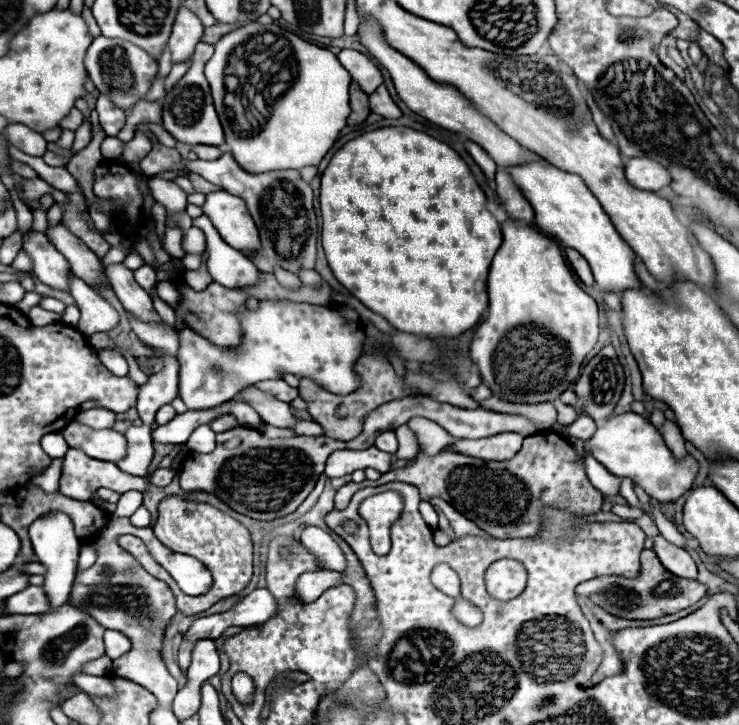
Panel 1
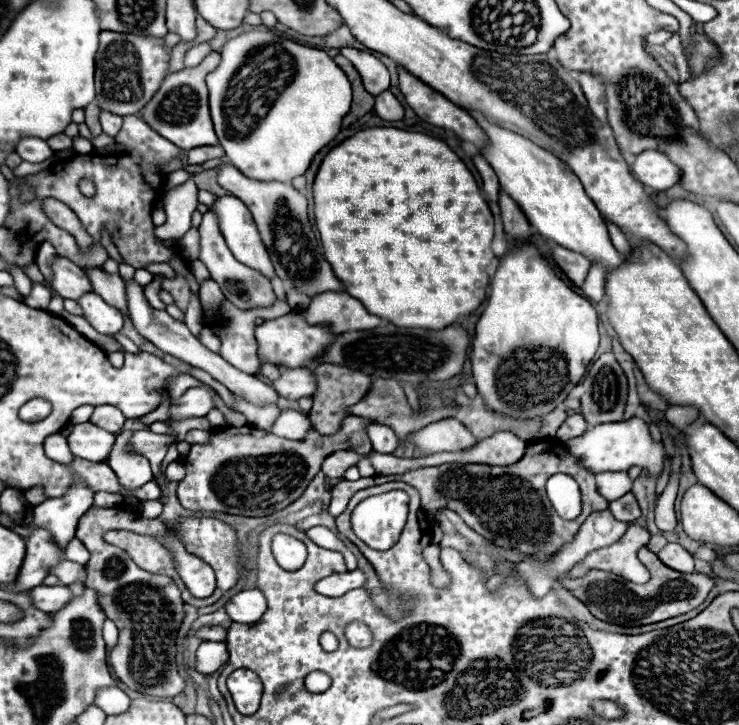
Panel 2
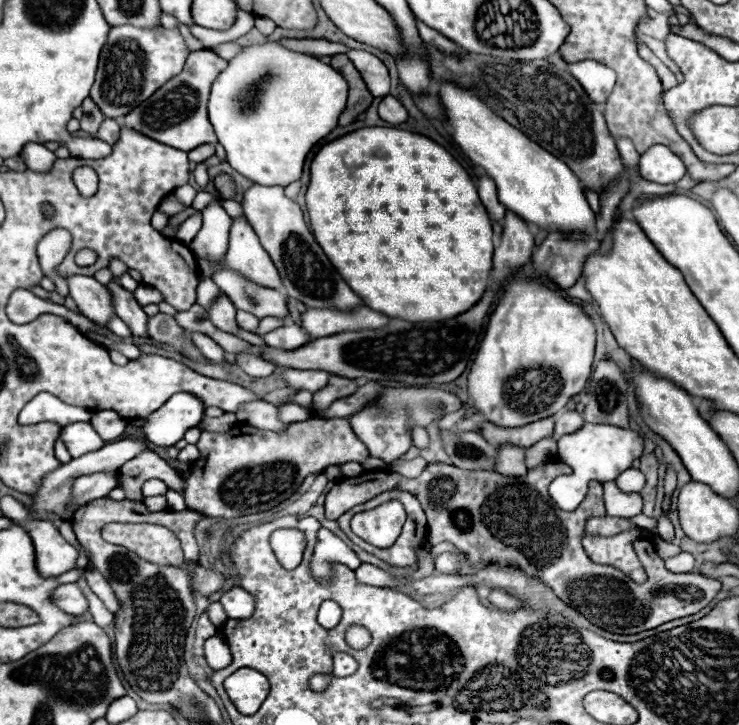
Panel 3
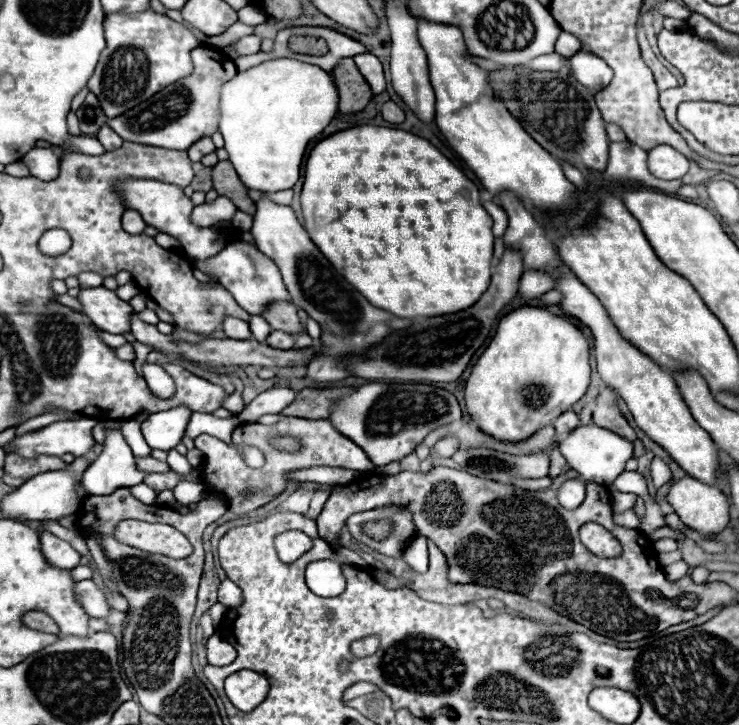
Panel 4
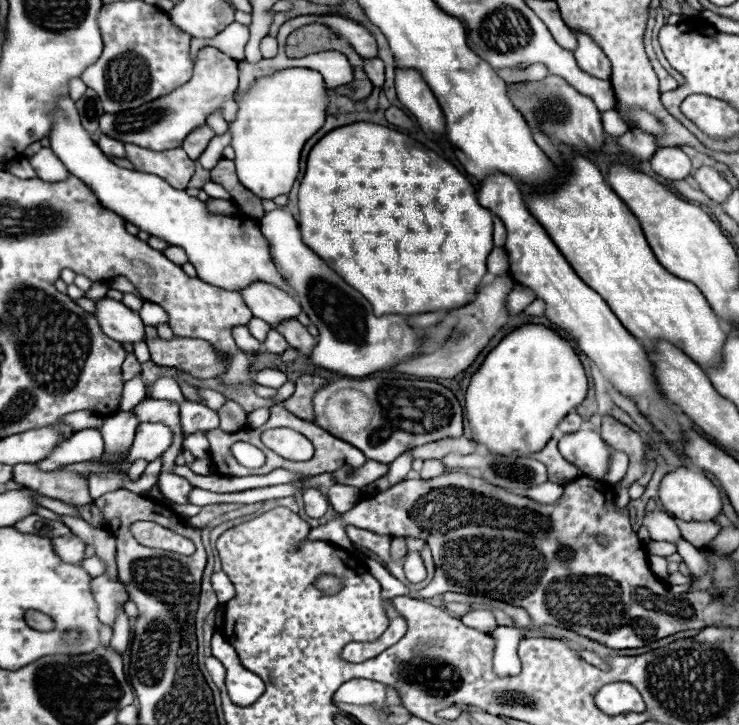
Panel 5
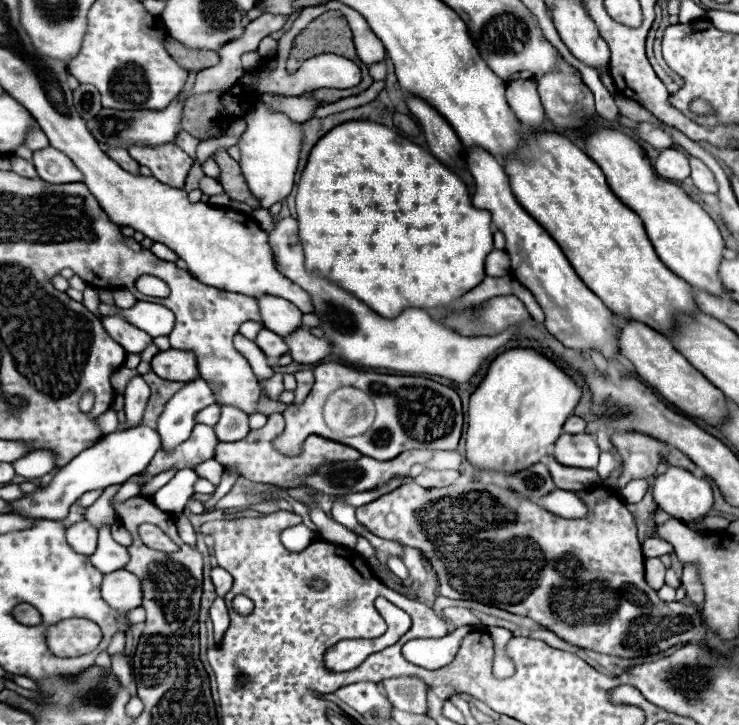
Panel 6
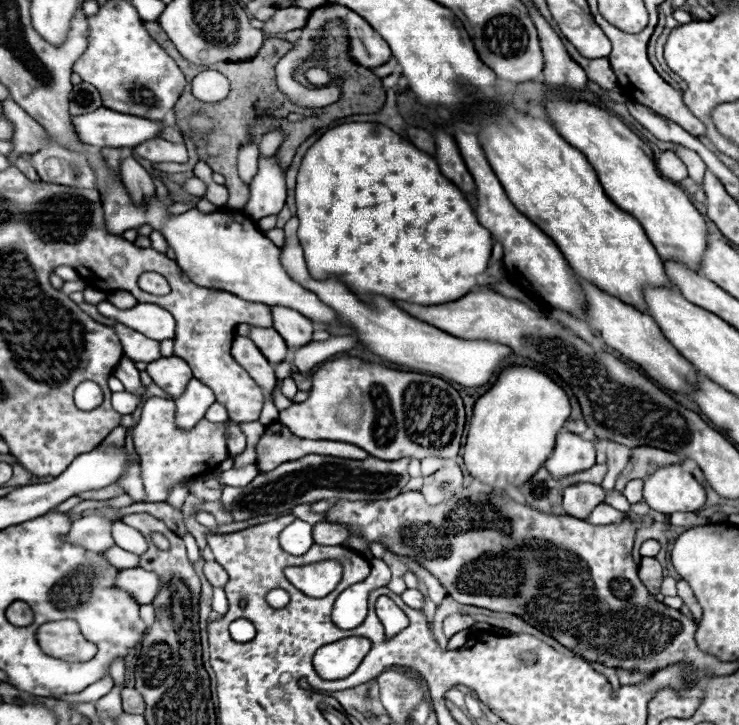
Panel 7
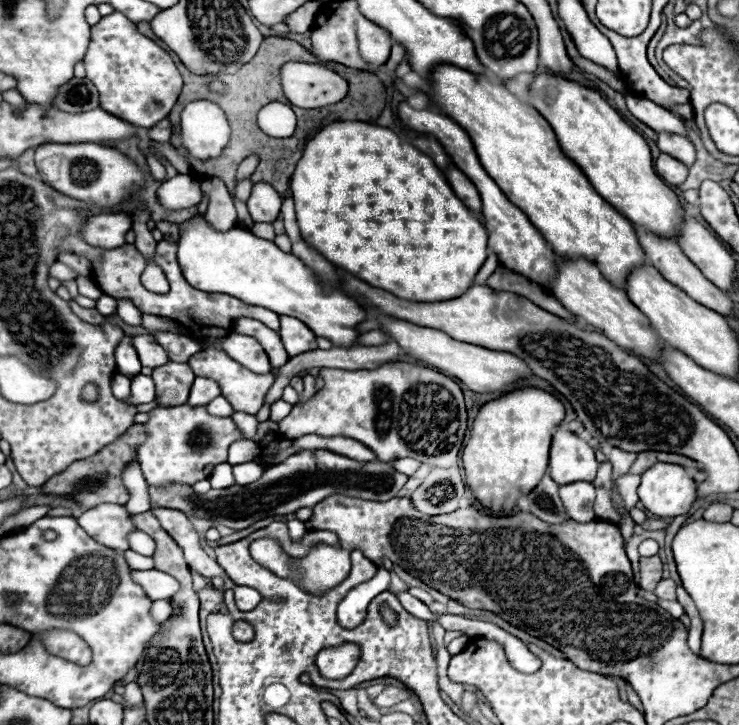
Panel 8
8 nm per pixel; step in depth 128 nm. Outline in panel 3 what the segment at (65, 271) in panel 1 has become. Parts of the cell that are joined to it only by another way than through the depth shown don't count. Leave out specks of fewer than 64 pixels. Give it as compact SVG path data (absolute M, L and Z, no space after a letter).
M68 276L66 282L70 286L70 296L78 304L80 312L94 324L108 326L110 318L116 316L110 290L92 276Z

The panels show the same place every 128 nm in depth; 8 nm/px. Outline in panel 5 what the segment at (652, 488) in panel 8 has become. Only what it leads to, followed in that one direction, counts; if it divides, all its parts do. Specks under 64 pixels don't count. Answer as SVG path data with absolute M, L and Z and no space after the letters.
M676 468L674 472L666 474L658 488L658 498L662 502L662 508L672 514L674 518L686 520L686 522L702 522L702 520L714 520L722 510L722 500L718 488L698 470L694 468Z

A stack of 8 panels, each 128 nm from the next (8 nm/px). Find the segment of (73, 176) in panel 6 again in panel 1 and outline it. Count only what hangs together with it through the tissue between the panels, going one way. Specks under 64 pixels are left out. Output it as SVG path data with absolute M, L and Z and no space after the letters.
M10 124L6 130L4 130L6 138L18 148L22 150L24 154L28 156L34 156L34 158L42 158L46 154L46 140L40 132L34 132L30 130L28 126L22 126L22 124Z

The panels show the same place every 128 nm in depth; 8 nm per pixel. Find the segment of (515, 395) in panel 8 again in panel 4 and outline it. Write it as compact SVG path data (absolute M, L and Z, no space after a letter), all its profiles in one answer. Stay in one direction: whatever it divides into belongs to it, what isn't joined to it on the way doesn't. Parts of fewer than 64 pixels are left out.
M522 306L506 314L496 336L466 380L466 410L472 422L502 442L522 442L576 404L590 384L590 348L582 330L562 314Z

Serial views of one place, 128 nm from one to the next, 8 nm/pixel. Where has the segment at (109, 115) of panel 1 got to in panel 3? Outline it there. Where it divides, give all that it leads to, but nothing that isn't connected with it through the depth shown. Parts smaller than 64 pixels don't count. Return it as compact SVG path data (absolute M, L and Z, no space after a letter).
M106 118L106 120L102 122L96 138L108 142L110 146L114 146L114 144L118 142L118 138L120 138L120 122L114 120L114 118Z

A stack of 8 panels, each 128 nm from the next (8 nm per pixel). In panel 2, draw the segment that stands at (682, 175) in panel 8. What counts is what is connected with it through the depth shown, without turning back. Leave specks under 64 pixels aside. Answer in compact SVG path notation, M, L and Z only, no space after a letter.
M644 150L632 164L634 176L652 190L668 190L680 182L680 170L664 152Z

